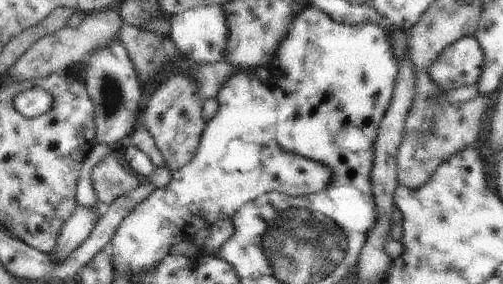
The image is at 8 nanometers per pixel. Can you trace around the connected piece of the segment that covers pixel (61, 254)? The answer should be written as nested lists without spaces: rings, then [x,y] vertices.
[[[77,205],[70,219],[63,224],[55,246],[47,252],[53,261],[62,263],[80,244],[83,244],[97,221],[100,214],[93,209]]]

